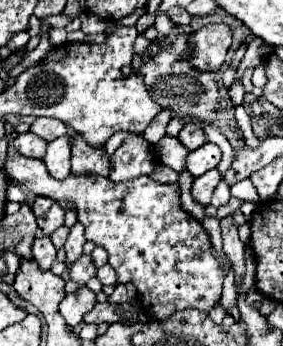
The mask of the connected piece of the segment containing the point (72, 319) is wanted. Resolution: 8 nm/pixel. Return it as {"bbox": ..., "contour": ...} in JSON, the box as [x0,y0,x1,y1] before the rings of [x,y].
{"bbox":[60,287,96,325],"contour":[[[80,287],[72,295],[66,295],[60,303],[60,313],[66,319],[68,325],[78,325],[86,311],[90,311],[96,305],[96,295],[88,287]]]}

